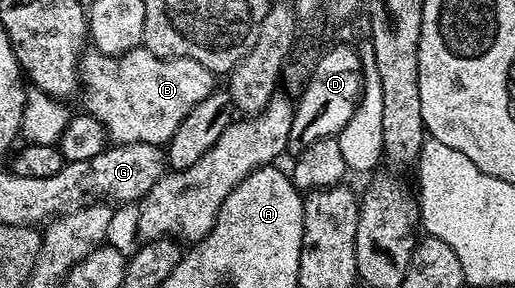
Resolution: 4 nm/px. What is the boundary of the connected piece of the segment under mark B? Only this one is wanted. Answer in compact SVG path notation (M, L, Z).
M144 46L134 47L132 51L126 51L124 55L102 55L99 50L87 49L83 52L83 58L79 60L79 73L82 84L85 86L85 95L87 91L87 107L86 114L92 115L97 121L103 123L104 129L107 131L110 142L118 145L121 143L157 143L165 145L177 133L177 125L181 125L181 121L185 121L185 117L192 111L201 101L205 101L211 96L211 92L216 90L216 76L209 69L205 69L205 65L201 65L192 59L162 59L153 53L149 53Z

